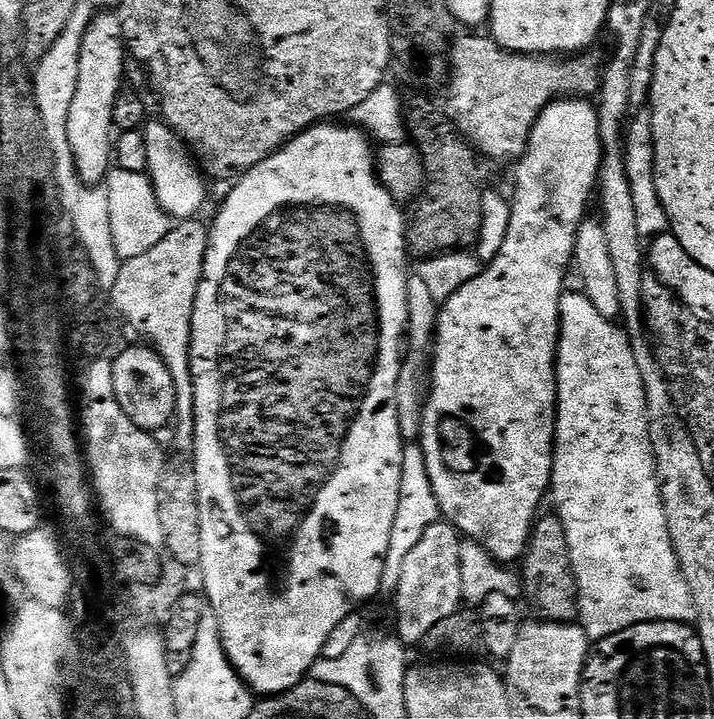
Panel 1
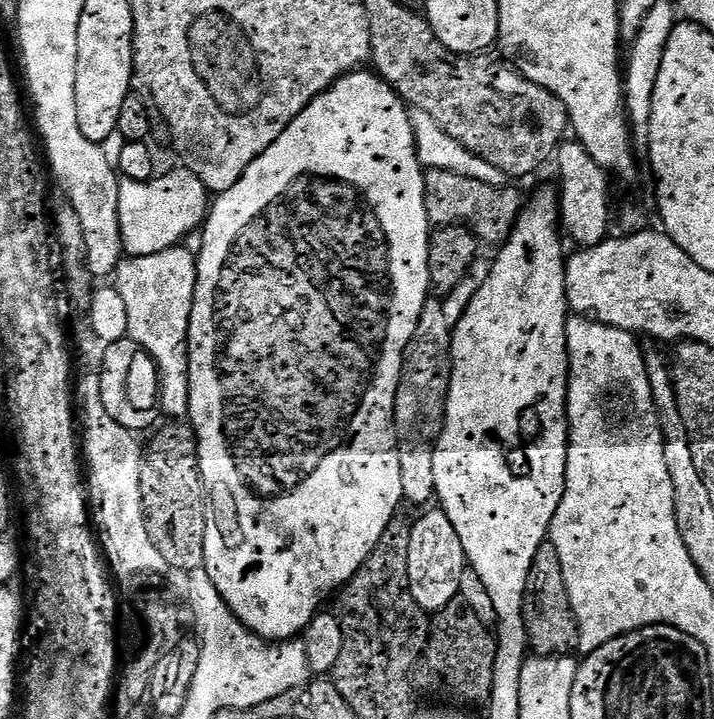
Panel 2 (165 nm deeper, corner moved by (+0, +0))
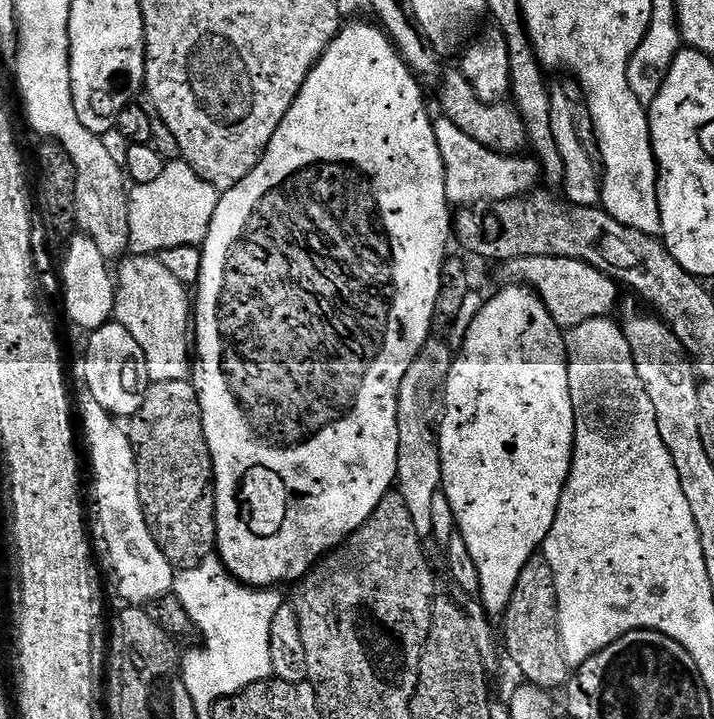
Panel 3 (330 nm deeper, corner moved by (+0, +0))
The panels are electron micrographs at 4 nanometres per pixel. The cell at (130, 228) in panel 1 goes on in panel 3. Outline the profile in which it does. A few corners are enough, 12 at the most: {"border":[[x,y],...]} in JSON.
{"border":[[183,159],[128,198],[137,256],[203,245],[221,193]]}

